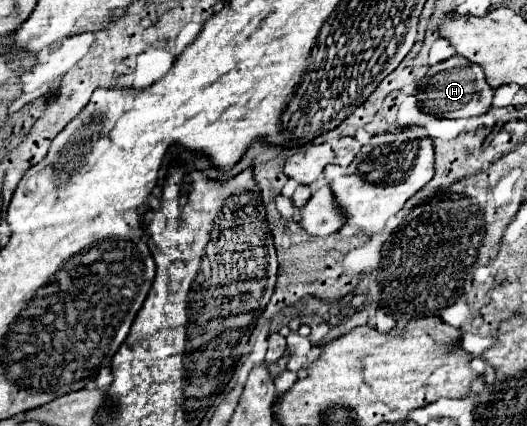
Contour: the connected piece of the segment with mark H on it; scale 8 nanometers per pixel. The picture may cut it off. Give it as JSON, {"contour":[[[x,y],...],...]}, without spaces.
{"contour":[[[452,55],[450,59],[432,65],[428,71],[430,73],[426,77],[430,79],[430,83],[434,83],[432,85],[432,95],[424,95],[424,97],[420,95],[418,97],[420,109],[424,109],[426,113],[446,117],[446,119],[458,119],[458,117],[482,115],[490,109],[494,89],[486,83],[484,71],[482,71],[480,65],[470,63],[468,59],[464,59],[460,55]]]}

